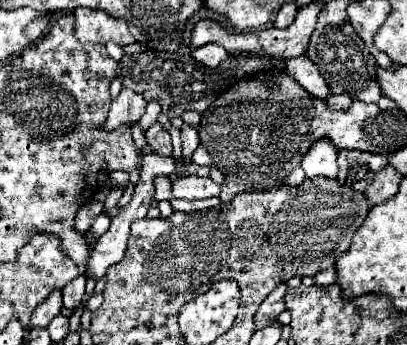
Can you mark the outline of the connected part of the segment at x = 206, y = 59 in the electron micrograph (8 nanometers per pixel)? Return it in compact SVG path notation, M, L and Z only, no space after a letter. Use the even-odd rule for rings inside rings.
M206 44L206 46L200 46L200 48L196 48L194 52L192 52L192 56L198 60L198 62L202 62L202 64L206 64L208 68L218 68L226 58L228 58L228 52L222 48L222 46L216 46L216 44Z

